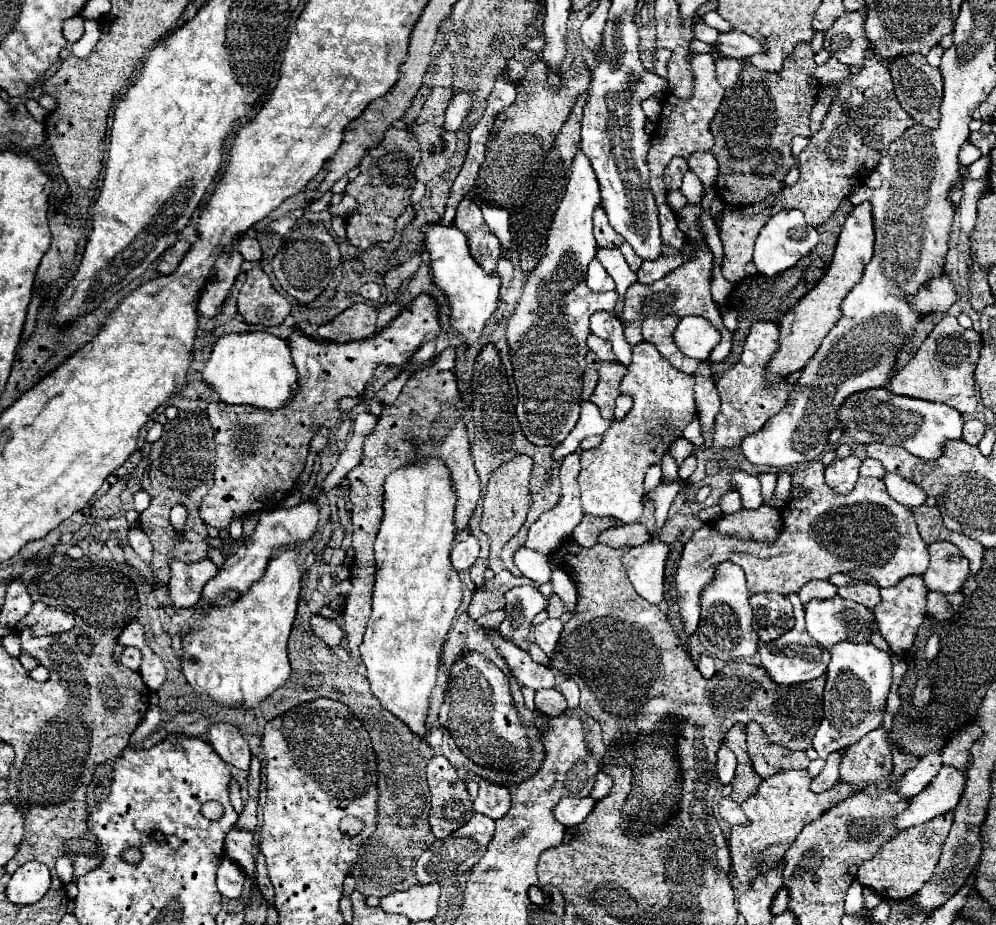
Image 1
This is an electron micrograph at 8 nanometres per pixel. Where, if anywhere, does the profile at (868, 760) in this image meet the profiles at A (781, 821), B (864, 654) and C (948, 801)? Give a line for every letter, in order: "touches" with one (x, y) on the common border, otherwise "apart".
A: touches (847, 784)
B: touches (860, 738)
C: apart

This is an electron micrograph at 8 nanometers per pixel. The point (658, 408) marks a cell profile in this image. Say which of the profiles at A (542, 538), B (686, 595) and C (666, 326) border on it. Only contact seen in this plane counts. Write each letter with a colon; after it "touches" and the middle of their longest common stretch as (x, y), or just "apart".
A: touches (578, 486)
B: apart
C: touches (666, 358)

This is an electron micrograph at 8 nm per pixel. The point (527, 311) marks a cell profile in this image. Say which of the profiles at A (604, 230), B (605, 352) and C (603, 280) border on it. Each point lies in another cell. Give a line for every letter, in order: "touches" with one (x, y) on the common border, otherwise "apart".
A: touches (592, 225)
B: touches (586, 342)
C: touches (587, 283)

